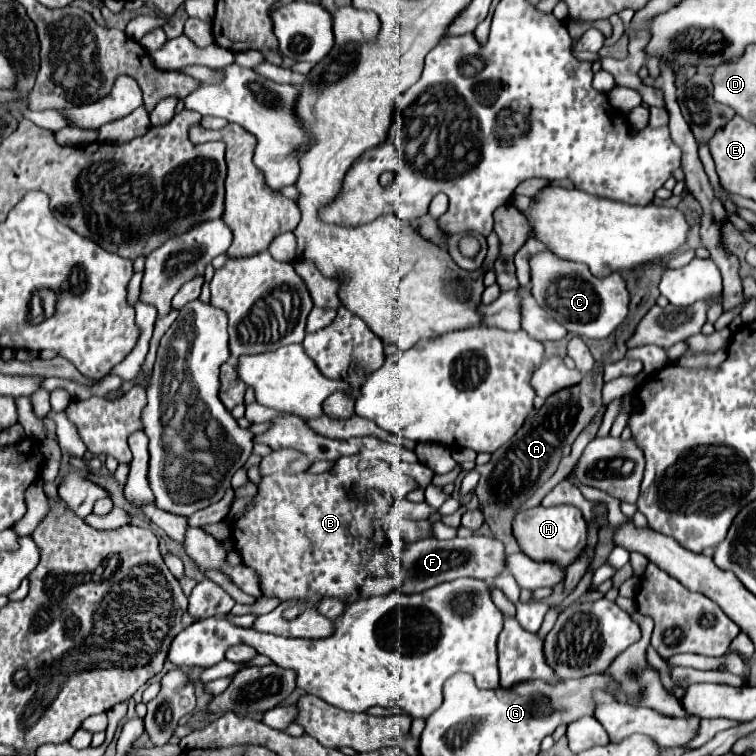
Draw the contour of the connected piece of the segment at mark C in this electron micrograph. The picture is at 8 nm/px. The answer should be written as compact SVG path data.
M554 253L534 255L530 259L530 267L534 299L542 309L548 309L548 313L572 335L606 339L630 311L630 295L620 273L610 273L608 277L598 279L590 273L590 269L586 269L586 265L560 259Z

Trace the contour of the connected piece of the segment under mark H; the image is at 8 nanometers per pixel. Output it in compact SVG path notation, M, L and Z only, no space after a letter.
M558 505L558 507L532 507L514 519L514 537L520 549L534 561L542 563L556 563L560 569L572 565L582 551L588 547L588 523L574 509L572 505Z

